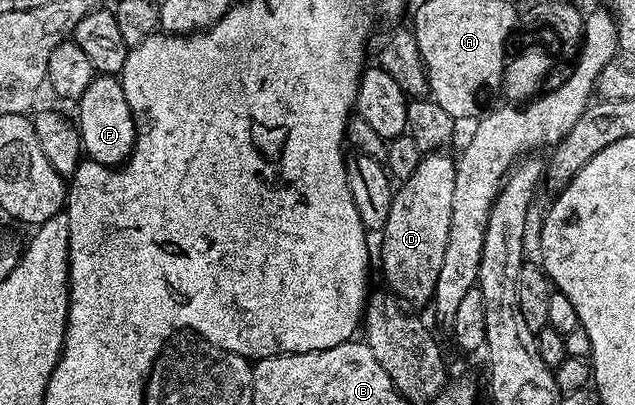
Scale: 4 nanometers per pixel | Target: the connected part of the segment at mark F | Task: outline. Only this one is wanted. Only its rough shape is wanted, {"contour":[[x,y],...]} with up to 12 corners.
{"contour":[[98,74],[76,100],[85,157],[121,167],[134,117],[121,81]]}

